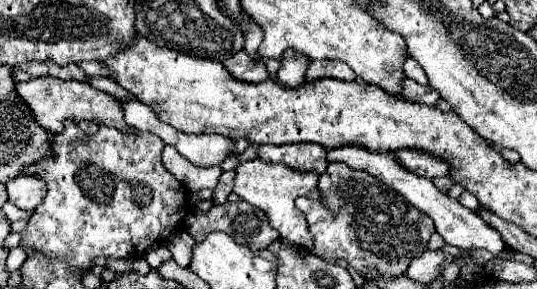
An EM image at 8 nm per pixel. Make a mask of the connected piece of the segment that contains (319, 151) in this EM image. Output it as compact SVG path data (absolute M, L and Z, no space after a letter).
M291 143L291 145L259 145L257 155L267 163L285 163L293 169L313 169L323 173L327 169L327 149L321 145L309 143Z

